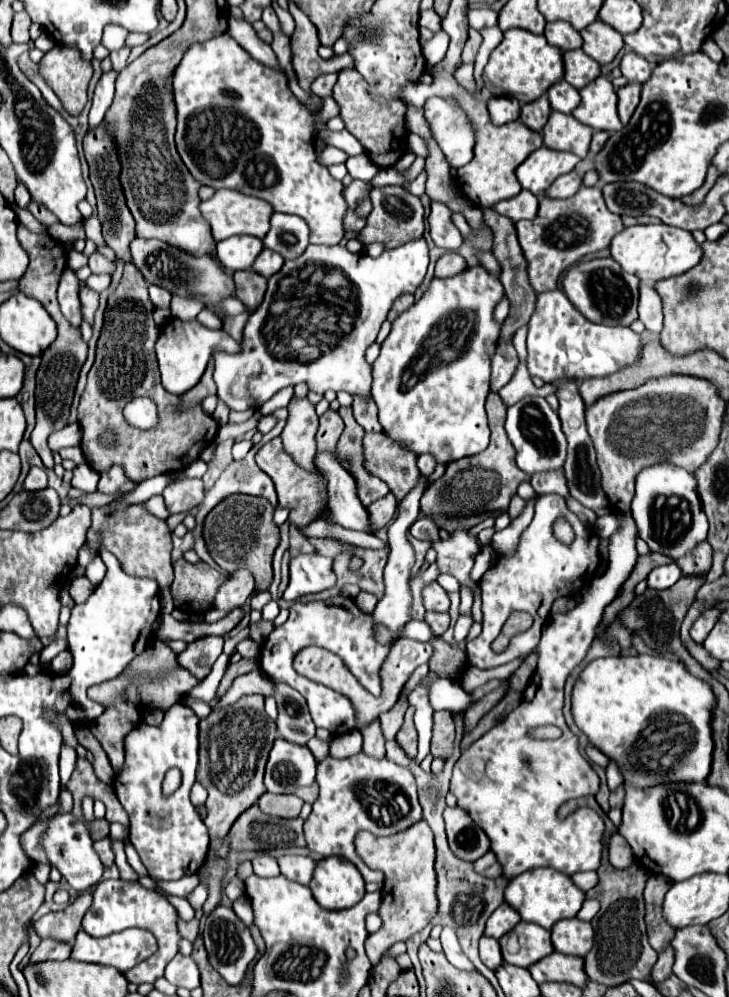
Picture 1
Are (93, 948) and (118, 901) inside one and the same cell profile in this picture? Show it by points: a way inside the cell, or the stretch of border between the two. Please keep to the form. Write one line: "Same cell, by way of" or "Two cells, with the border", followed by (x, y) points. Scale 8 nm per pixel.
Two cells, with the border (82, 930), (85, 930), (91, 937), (103, 938), (128, 928), (141, 928), (150, 931), (150, 934), (154, 935), (157, 945)

